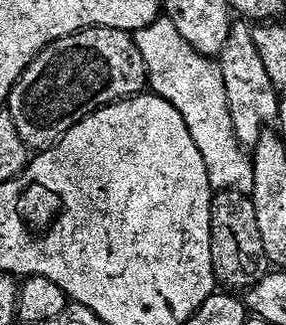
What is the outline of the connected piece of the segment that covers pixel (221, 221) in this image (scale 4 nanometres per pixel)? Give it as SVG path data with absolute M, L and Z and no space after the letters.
M236 190L215 191L210 197L210 253L214 279L223 289L245 290L252 287L268 271L264 242L256 230L256 210L249 195Z

